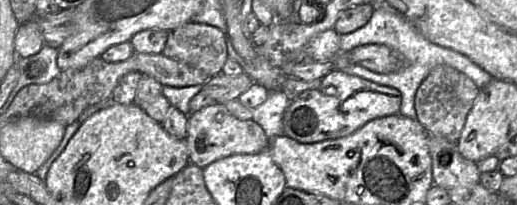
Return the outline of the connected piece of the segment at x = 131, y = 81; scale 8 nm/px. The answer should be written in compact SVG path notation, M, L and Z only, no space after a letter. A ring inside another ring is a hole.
M130 72L122 77L109 98L88 107L82 112L79 116L79 125L81 126L88 118L103 109L110 108L116 104L135 103L135 97L141 78L142 73L140 72Z

